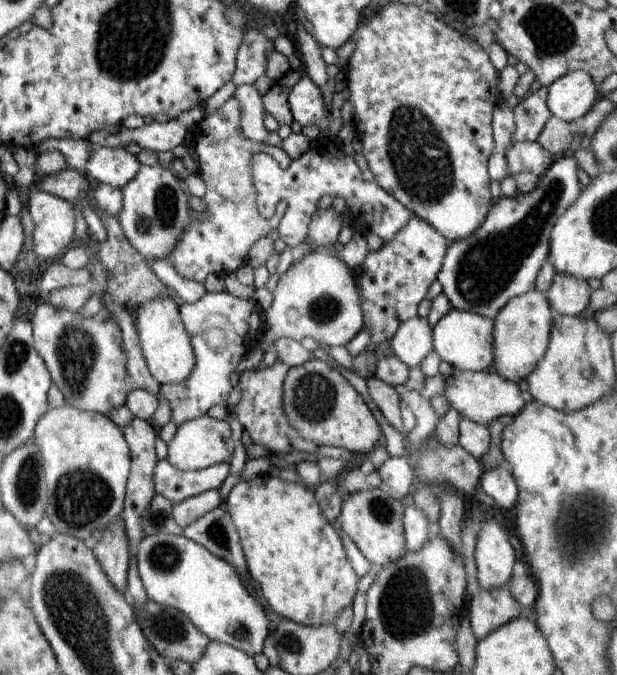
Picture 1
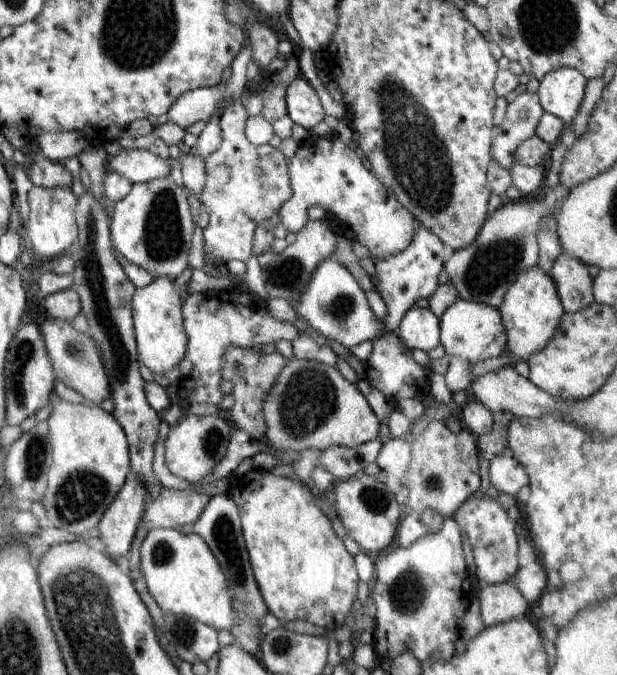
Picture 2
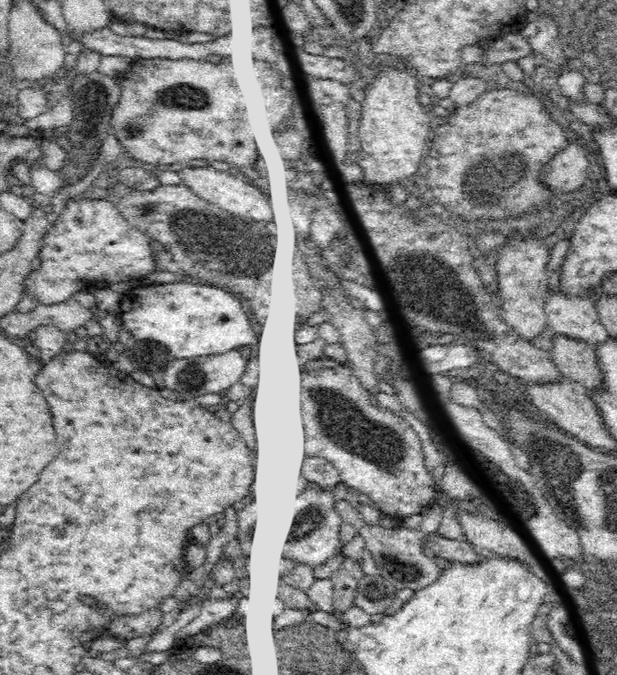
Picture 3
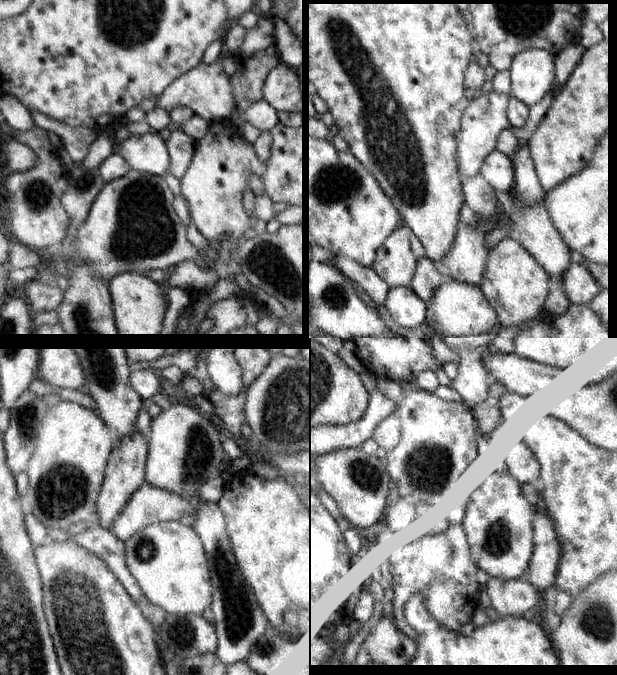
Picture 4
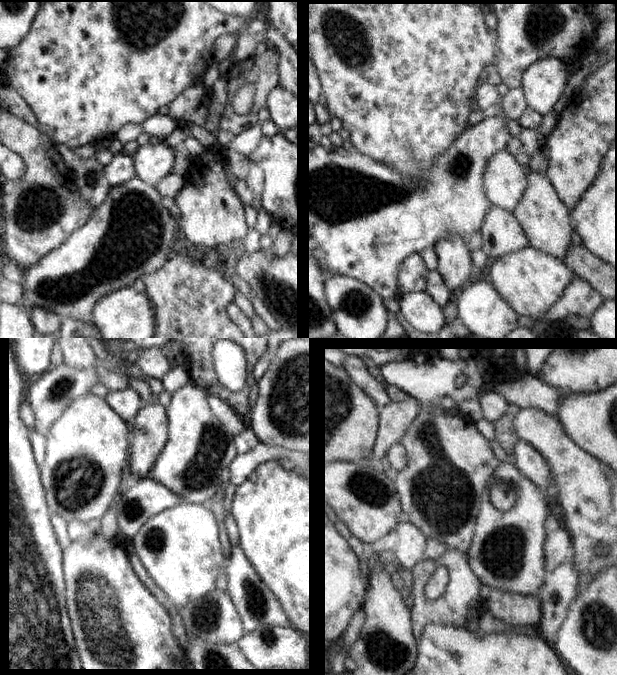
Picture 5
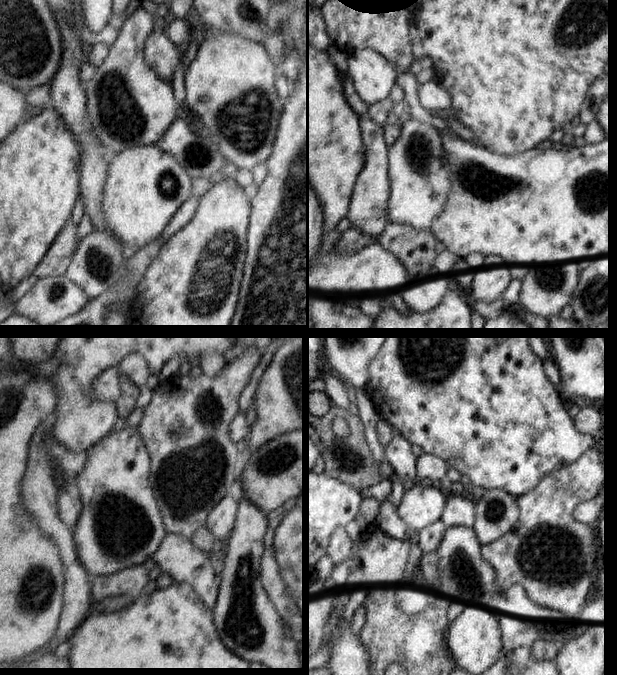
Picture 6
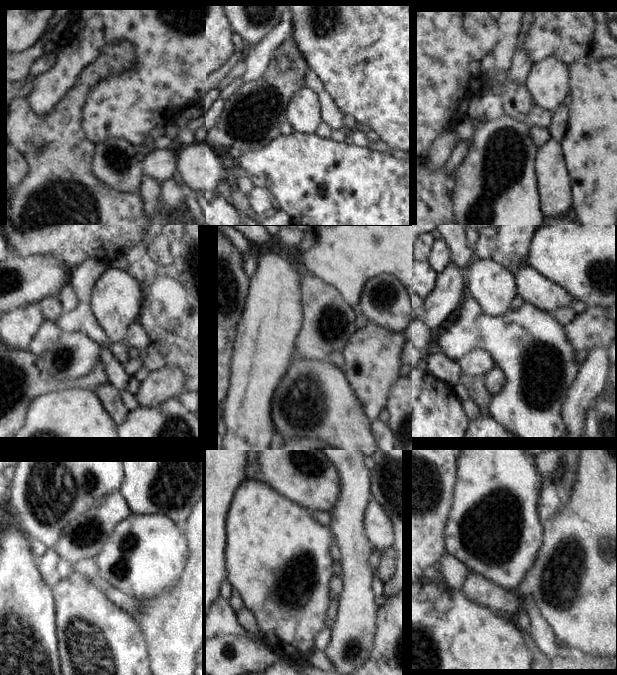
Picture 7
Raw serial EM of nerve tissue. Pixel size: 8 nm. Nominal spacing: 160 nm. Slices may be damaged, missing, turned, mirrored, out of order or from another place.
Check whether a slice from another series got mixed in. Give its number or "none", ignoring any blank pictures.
3

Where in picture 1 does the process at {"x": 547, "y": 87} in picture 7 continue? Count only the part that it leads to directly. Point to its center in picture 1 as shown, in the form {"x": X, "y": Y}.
{"x": 570, "y": 98}

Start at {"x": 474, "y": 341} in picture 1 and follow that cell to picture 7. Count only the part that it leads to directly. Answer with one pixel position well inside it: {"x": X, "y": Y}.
{"x": 493, "y": 286}

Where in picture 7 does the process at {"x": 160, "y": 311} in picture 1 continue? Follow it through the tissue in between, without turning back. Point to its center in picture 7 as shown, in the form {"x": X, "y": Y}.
{"x": 117, "y": 299}

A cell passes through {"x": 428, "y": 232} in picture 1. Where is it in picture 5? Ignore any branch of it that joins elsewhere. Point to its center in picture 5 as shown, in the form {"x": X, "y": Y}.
{"x": 413, "y": 273}

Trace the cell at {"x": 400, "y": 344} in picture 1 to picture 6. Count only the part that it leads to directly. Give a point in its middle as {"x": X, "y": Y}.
{"x": 491, "y": 278}

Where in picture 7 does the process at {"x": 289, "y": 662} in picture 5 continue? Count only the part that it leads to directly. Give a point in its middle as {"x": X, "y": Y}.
{"x": 220, "y": 659}

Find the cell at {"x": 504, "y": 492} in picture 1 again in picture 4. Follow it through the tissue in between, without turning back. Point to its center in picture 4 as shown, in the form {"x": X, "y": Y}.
{"x": 521, "y": 464}

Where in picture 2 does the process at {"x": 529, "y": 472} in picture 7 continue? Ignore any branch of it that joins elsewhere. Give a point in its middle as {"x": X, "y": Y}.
{"x": 494, "y": 544}

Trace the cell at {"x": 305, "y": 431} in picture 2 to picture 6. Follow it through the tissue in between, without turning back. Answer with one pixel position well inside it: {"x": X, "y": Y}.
{"x": 8, "y": 35}

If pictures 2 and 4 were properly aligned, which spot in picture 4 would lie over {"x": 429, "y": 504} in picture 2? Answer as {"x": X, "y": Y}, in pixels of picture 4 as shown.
{"x": 426, "y": 489}

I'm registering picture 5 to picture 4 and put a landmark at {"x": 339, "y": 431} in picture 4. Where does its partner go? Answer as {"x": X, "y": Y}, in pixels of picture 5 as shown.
{"x": 359, "y": 458}

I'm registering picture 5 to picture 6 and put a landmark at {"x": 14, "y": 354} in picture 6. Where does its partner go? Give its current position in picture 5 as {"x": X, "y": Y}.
{"x": 611, "y": 385}

